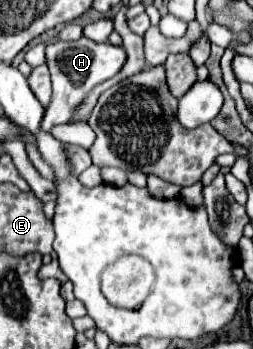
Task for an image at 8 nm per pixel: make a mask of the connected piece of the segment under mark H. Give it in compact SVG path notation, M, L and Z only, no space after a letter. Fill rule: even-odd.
M82 36L74 42L50 42L46 44L46 64L52 78L52 100L46 108L46 116L42 126L50 130L56 124L66 124L74 116L74 108L86 98L86 94L100 82L112 78L122 64L126 62L126 52L120 46L112 46L108 42L96 44Z

